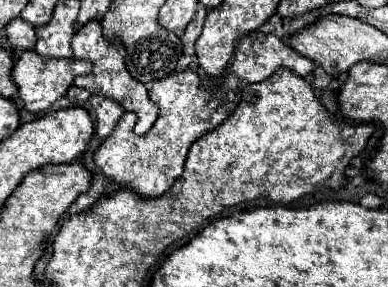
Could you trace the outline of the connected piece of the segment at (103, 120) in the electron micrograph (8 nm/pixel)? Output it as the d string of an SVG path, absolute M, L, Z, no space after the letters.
M91 95L89 101L91 101L91 105L95 109L95 115L97 115L95 133L97 133L99 139L105 139L113 131L113 127L117 125L117 121L121 119L123 107L117 101L101 97L101 95Z

